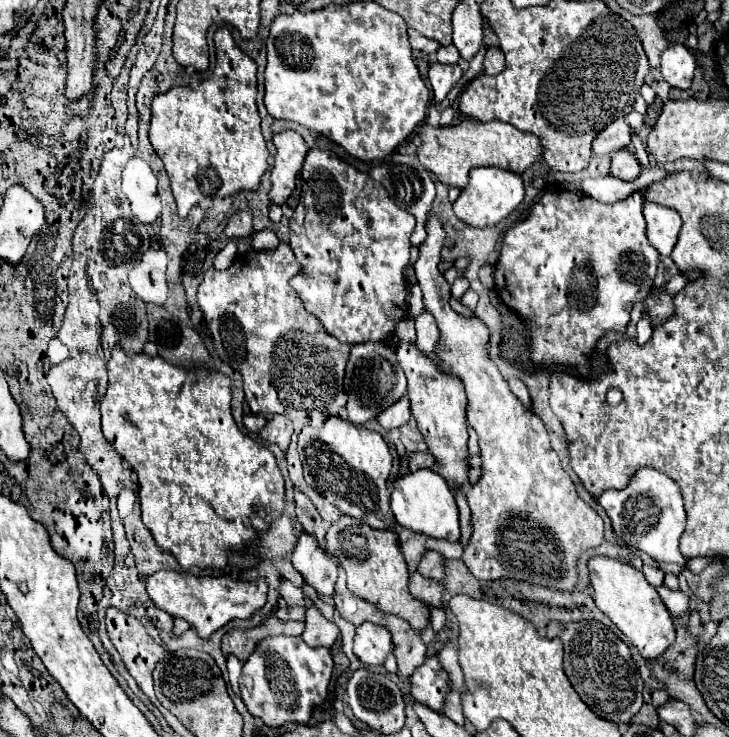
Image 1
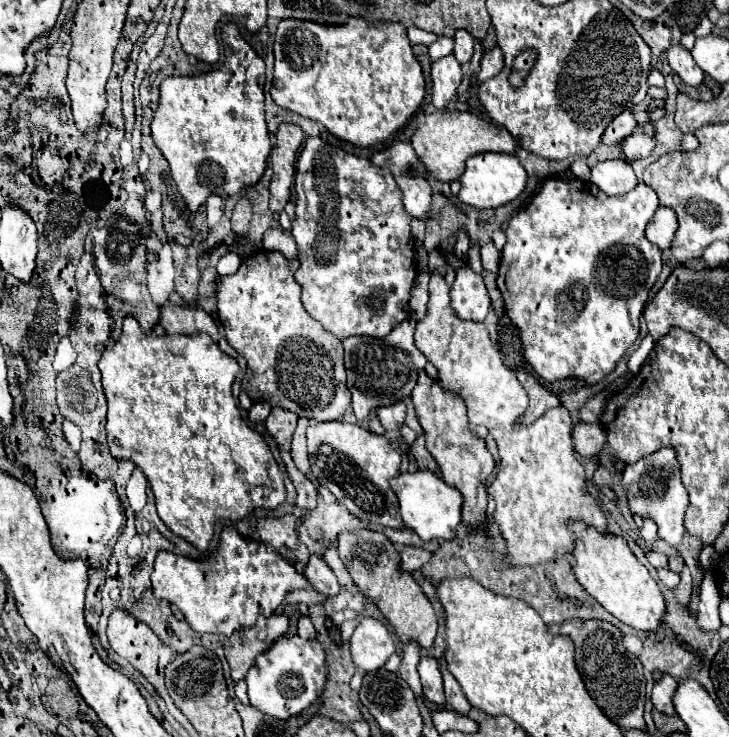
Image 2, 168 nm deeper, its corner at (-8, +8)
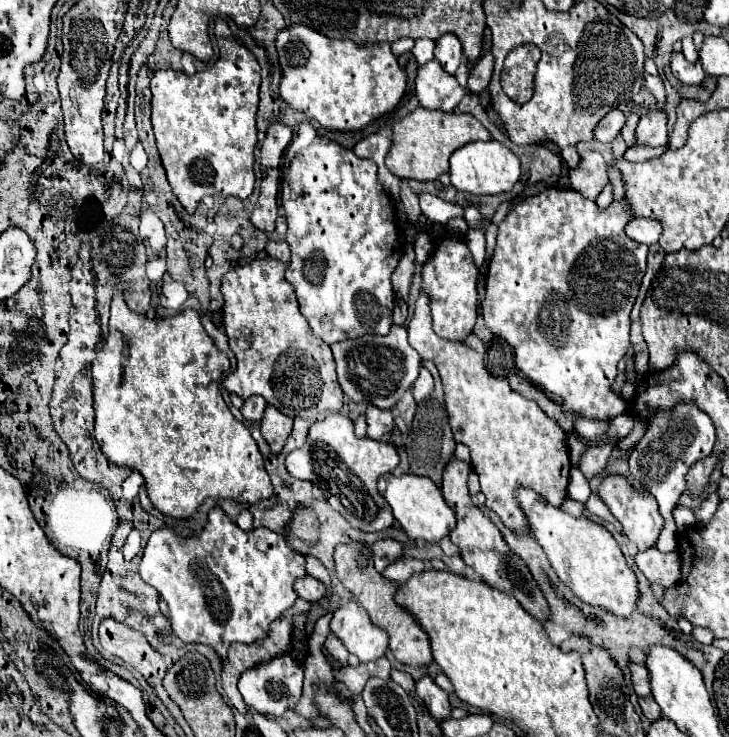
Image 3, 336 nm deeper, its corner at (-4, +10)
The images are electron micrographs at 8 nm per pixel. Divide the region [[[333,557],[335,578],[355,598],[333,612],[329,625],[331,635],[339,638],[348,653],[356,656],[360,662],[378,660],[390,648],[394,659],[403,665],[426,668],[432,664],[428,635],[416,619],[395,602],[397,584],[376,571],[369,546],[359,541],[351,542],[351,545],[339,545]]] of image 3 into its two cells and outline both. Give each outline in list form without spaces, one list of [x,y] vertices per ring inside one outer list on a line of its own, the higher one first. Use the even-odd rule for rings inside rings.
[[[359,541],[351,542],[351,545],[339,545],[333,557],[335,578],[355,596],[354,599],[361,609],[366,610],[372,624],[378,626],[388,635],[388,649],[390,648],[394,654],[394,659],[403,665],[410,665],[414,668],[426,668],[432,664],[433,656],[428,635],[422,630],[416,619],[395,602],[397,584],[376,571],[369,546]]]
[[[355,599],[339,606],[330,620],[330,633],[339,638],[349,654],[356,656],[360,662],[370,662],[385,656],[388,649],[388,635],[372,624],[366,610],[361,609]]]

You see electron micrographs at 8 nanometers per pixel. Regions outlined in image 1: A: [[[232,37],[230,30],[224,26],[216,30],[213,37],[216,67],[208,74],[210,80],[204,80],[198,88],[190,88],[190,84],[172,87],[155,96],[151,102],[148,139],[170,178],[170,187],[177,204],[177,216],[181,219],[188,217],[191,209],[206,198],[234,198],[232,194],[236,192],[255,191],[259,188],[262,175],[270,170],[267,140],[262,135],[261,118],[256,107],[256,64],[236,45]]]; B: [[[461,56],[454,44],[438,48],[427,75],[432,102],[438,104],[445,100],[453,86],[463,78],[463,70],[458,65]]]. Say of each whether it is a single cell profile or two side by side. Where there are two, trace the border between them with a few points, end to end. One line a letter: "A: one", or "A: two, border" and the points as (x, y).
A: one
B: two, border (433, 60), (440, 63), (457, 63)

